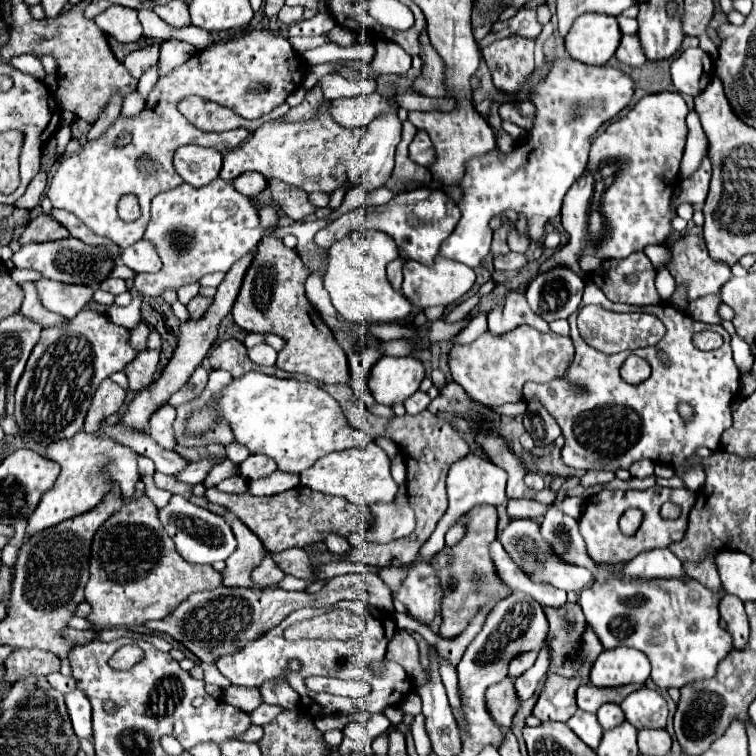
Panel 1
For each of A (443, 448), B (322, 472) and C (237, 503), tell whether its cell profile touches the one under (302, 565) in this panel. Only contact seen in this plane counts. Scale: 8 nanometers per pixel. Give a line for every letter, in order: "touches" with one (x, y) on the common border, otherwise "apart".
A: touches (310, 560)
B: apart
C: touches (286, 548)

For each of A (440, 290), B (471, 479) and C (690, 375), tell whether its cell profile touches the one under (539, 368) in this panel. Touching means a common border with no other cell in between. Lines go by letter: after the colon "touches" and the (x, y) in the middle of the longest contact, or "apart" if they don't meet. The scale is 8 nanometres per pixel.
A: apart
B: apart
C: touches (553, 377)

